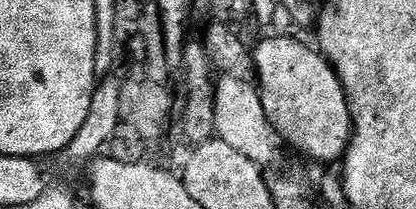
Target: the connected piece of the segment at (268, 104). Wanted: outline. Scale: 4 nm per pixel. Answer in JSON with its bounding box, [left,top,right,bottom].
[253,35,352,165]

